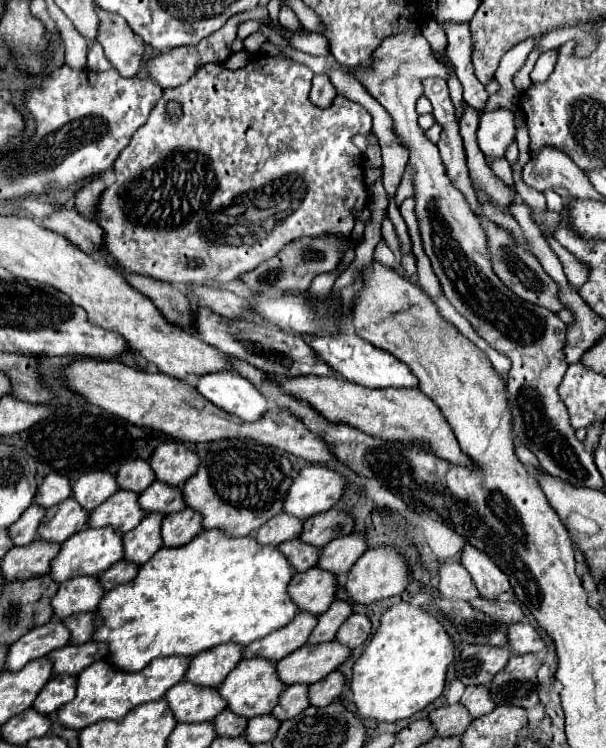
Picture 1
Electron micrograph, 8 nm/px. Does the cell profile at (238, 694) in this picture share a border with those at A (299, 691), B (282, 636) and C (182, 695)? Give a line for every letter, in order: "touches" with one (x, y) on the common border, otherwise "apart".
A: touches (278, 699)
B: touches (259, 657)
C: touches (221, 697)

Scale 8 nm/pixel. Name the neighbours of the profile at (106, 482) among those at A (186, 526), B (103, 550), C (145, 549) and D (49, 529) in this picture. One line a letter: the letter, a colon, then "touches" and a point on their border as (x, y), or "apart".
A: apart
B: apart
C: apart
D: touches (79, 504)

